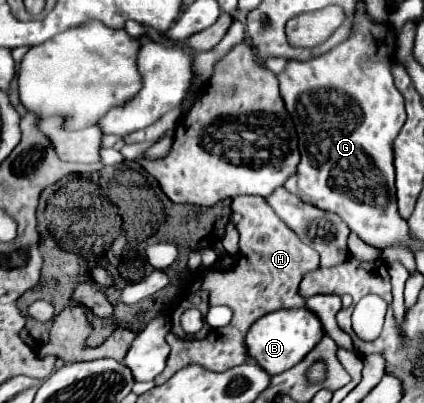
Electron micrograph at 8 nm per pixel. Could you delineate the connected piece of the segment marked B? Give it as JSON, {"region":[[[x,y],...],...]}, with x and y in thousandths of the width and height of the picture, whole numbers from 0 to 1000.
{"region":[[[722,762],[712,767],[665,767],[665,772],[642,772],[627,787],[613,787],[580,826],[575,856],[580,876],[590,891],[599,891],[627,926],[656,931],[684,911],[693,911],[703,896],[722,886],[726,871],[741,866],[741,856],[764,836],[759,811],[750,787],[726,772]]]}

